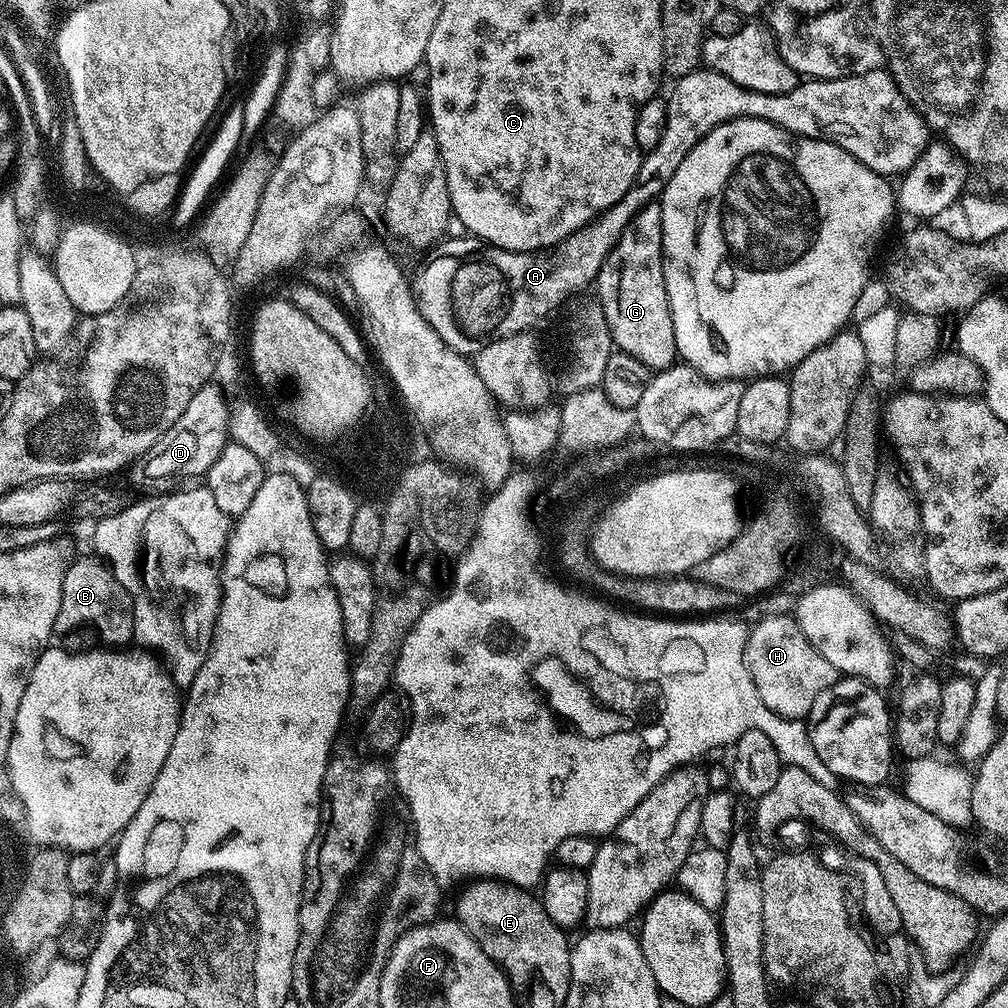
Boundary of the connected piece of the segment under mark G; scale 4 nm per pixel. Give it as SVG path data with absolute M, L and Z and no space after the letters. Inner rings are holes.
M659 203L644 204L632 215L632 220L618 238L610 254L606 254L606 262L602 262L600 273L596 275L594 289L595 299L604 311L608 328L612 332L612 343L619 351L633 356L650 370L671 368L677 363L676 339L674 338L674 322L670 314L670 302L666 294L664 281L664 247L662 246L662 214Z

